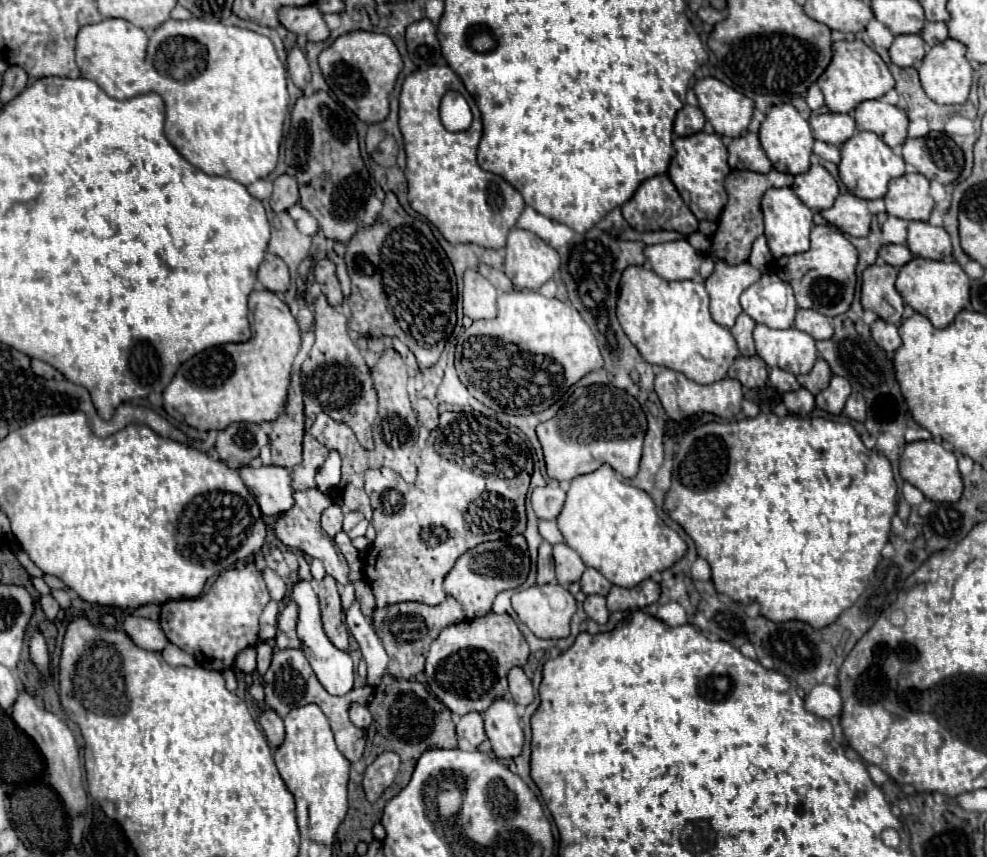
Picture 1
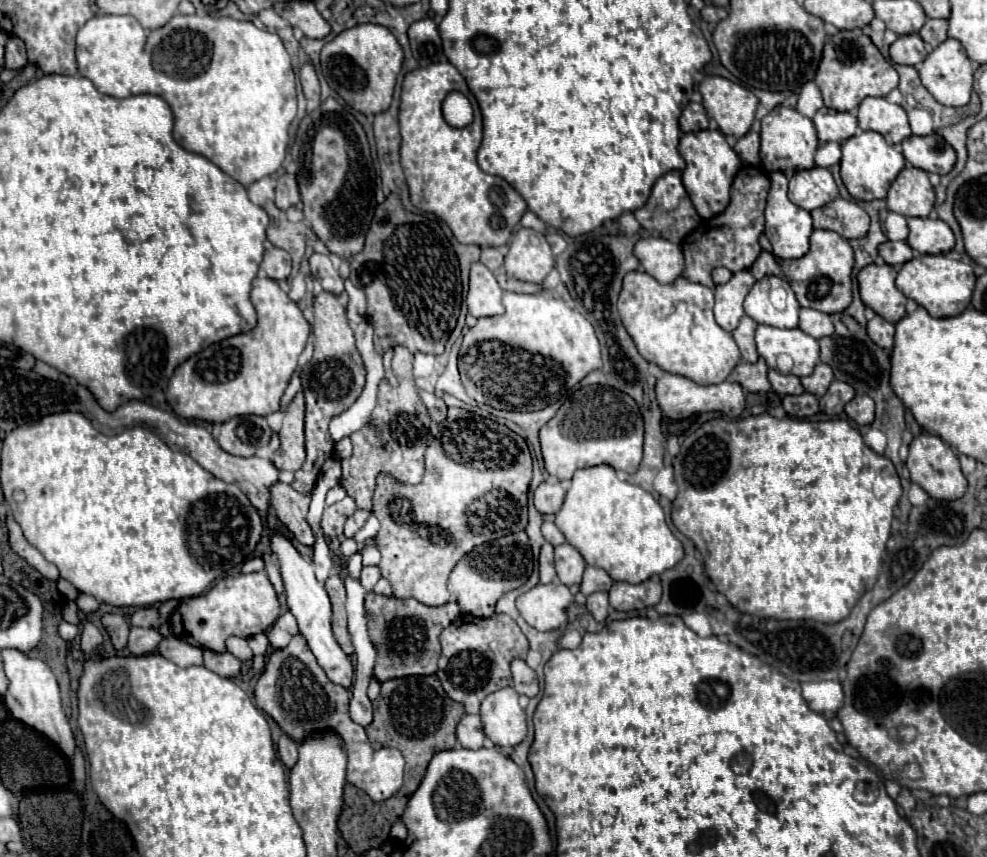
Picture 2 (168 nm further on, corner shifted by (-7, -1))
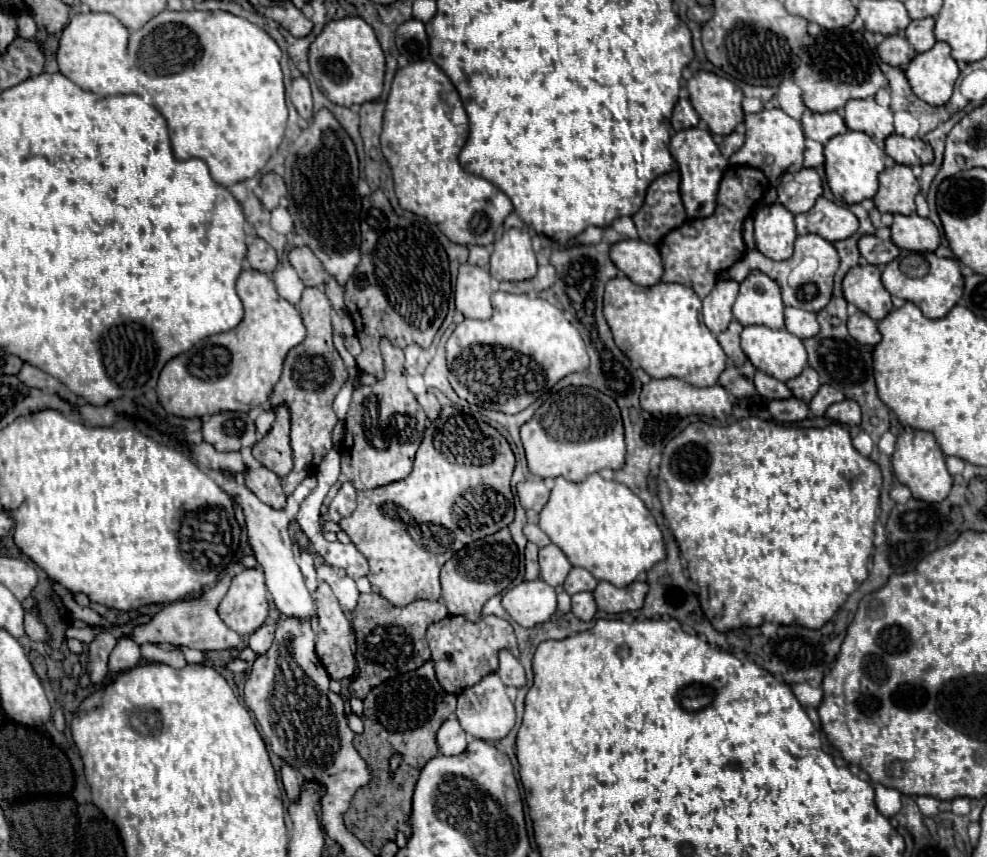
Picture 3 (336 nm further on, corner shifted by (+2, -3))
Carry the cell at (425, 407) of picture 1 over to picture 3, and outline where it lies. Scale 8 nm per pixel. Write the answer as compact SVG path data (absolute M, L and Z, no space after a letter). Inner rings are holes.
M423 393L423 395L417 395L417 401L419 405L423 407L423 411L427 413L427 417L433 421L439 417L439 411L441 411L441 405L437 401L437 397L433 393Z

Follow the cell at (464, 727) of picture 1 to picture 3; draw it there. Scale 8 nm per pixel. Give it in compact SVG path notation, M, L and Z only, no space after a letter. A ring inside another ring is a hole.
M455 715L449 717L437 731L437 745L443 755L459 755L467 749L467 733Z

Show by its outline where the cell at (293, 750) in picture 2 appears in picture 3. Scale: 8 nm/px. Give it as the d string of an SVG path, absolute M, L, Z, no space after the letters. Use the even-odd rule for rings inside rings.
M283 763L283 767L281 767L281 781L283 781L283 787L285 787L285 791L287 791L287 795L289 795L291 801L295 801L299 797L301 779L303 777L301 777L301 773L299 773L297 767L291 767L291 765Z

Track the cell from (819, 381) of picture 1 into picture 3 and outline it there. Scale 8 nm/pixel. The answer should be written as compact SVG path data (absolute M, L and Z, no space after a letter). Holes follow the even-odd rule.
M805 367L805 369L801 371L801 375L789 379L787 385L789 385L789 389L793 391L793 395L795 395L797 399L809 403L809 401L813 399L813 395L817 393L817 389L819 389L821 383L819 383L817 371L815 371L813 367Z

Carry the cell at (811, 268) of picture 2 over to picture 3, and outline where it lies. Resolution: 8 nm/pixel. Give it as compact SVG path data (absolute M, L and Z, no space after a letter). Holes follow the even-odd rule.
M809 233L809 235L799 235L797 237L797 241L795 241L795 253L787 261L767 259L757 249L747 251L745 257L741 261L737 261L737 265L733 265L729 269L729 279L735 279L735 281L741 283L753 271L765 273L767 277L771 277L773 281L779 283L781 295L783 295L783 303L787 307L799 307L799 309L817 313L817 311L821 311L831 301L833 275L835 275L837 269L839 269L839 255L837 255L837 249L833 247L833 243L829 243L821 235ZM803 269L809 269L809 271L803 271Z

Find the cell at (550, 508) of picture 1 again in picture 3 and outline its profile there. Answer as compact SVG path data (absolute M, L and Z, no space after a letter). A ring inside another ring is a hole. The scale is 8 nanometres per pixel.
M533 479L517 485L517 495L521 499L523 509L541 511L549 499L549 487L543 483L543 479Z

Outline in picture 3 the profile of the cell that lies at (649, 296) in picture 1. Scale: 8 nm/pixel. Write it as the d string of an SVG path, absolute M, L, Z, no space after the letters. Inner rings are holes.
M615 277L605 285L603 315L617 347L637 361L649 377L677 377L695 387L711 387L727 365L727 355L717 337L701 321L701 299L679 283L639 287L629 277Z

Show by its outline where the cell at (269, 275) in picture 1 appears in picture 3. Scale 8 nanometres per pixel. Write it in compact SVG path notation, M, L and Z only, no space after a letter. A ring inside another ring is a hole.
M257 237L257 241L253 241L249 245L249 251L247 251L247 261L253 269L265 273L265 275L273 275L275 269L277 269L277 253L275 249Z

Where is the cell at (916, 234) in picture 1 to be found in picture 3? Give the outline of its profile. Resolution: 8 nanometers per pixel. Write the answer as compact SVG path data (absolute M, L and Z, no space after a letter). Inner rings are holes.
M917 213L913 215L895 215L891 225L891 239L899 249L905 251L935 251L939 247L941 233L931 219L923 219Z

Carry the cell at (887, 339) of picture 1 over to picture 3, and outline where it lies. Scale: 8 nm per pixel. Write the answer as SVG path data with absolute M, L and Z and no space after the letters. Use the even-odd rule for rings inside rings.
M857 311L853 317L849 317L847 321L849 333L855 341L863 343L863 345L877 345L881 341L881 333L877 329L877 321L873 321L869 315Z

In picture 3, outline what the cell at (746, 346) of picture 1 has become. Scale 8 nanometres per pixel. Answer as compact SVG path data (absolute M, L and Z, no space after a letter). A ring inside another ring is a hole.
M733 319L731 325L727 327L727 331L723 331L723 333L717 335L717 341L721 343L723 351L727 353L727 357L729 357L735 365L743 365L745 359L747 359L745 353L743 353L743 349L741 349L741 345L739 345L739 335L741 335L741 331L743 331L743 325Z

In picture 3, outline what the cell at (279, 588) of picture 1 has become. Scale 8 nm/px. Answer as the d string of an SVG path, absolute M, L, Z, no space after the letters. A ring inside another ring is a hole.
M225 575L217 585L205 589L205 593L197 599L185 599L177 603L165 605L149 625L141 625L131 635L139 645L143 643L171 643L171 645L183 645L199 651L241 651L245 647L245 641L241 635L237 635L233 629L229 629L217 615L217 605L227 593L231 583L231 575Z

